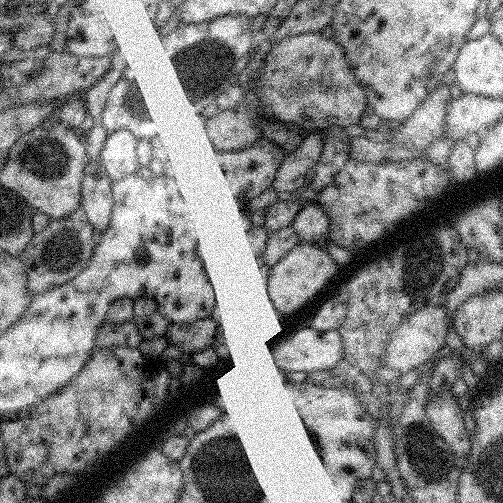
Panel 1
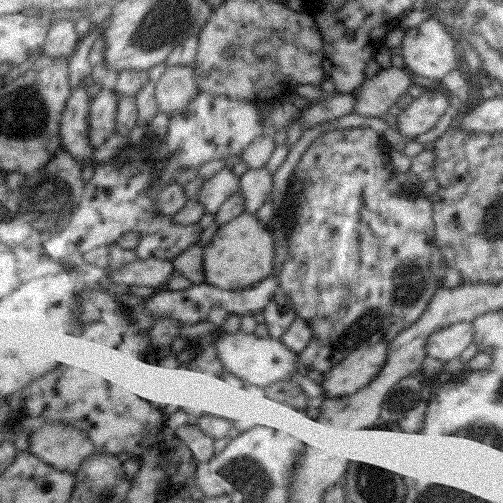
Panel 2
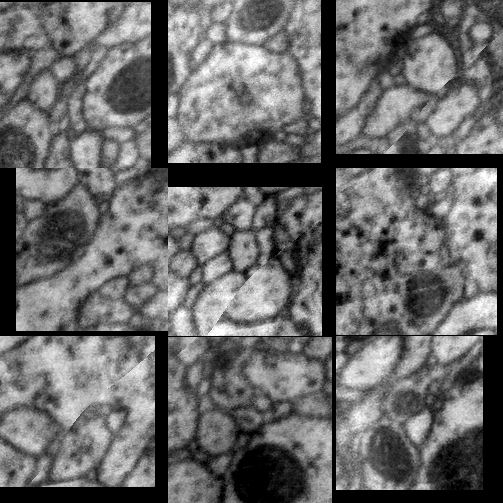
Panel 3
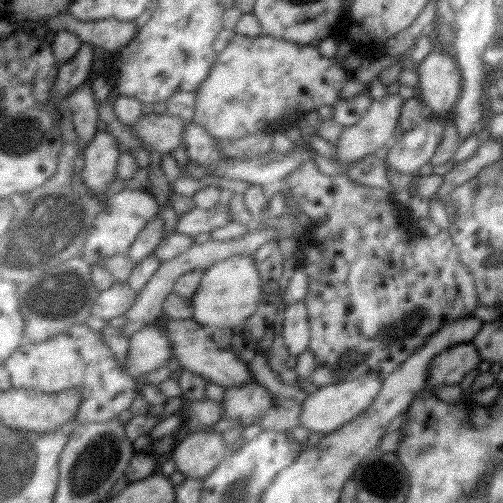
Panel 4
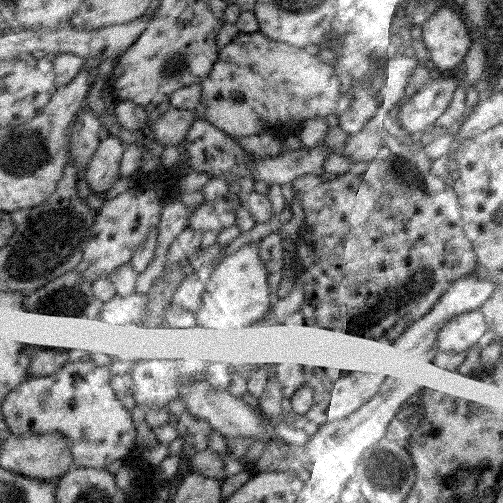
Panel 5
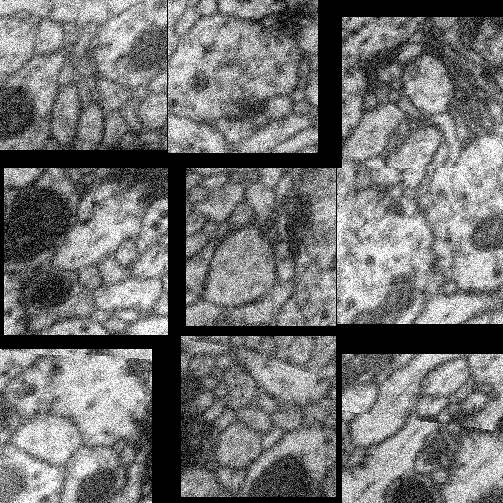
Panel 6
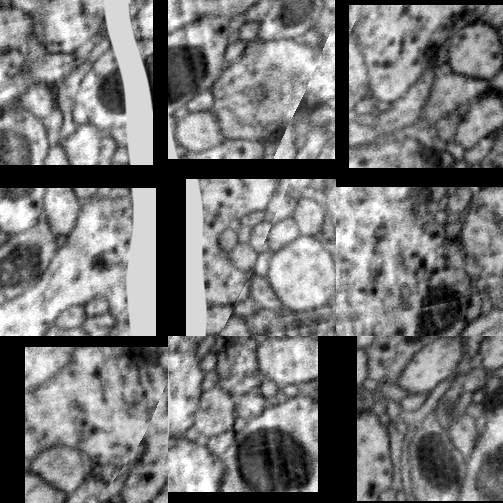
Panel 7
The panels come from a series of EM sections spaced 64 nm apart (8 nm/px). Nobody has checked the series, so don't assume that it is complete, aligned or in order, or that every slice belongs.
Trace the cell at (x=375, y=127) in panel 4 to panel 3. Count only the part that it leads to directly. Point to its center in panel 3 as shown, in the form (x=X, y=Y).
(x=397, y=104)

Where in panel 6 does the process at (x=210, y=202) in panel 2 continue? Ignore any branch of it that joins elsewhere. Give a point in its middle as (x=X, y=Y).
(x=220, y=205)

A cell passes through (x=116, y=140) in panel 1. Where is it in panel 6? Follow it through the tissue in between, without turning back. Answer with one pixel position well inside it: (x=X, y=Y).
(x=91, y=121)

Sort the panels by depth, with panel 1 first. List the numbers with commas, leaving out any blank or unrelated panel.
1, 7, 3, 2, 6, 5, 4

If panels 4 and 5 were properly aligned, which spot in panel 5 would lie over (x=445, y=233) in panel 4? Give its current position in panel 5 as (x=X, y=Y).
(x=451, y=191)

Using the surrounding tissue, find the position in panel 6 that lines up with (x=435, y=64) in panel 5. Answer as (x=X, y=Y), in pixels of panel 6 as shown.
(x=416, y=114)

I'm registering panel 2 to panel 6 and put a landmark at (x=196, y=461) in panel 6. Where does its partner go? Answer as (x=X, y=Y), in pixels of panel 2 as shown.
(x=174, y=491)

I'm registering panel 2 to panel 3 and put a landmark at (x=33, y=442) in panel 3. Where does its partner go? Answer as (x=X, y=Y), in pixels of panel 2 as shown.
(x=71, y=465)

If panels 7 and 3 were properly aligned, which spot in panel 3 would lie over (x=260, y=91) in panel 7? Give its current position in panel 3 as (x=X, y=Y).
(x=228, y=94)

